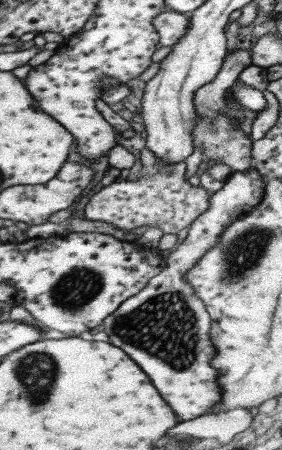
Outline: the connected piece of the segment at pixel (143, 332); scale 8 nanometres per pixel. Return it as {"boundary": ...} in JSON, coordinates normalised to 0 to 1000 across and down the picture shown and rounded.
{"boundary":[[[890,373],[862,378],[862,382],[826,382],[794,407],[791,418],[752,429],[741,464],[699,482],[699,489],[670,502],[663,524],[621,558],[603,562],[592,576],[592,593],[574,600],[574,607],[539,618],[528,633],[500,651],[450,662],[369,713],[369,733],[387,744],[390,762],[422,769],[429,778],[450,778],[450,787],[465,787],[465,796],[479,796],[479,804],[493,804],[493,813],[507,813],[507,822],[521,822],[521,831],[535,831],[535,844],[550,849],[550,858],[564,858],[564,867],[578,867],[578,884],[592,884],[606,893],[606,902],[621,902],[621,916],[649,933],[677,933],[677,929],[706,929],[720,920],[748,918],[748,911],[791,889],[791,862],[770,844],[777,827],[748,809],[748,800],[770,791],[770,773],[748,756],[755,711],[734,693],[727,671],[691,653],[684,631],[663,624],[663,604],[684,598],[755,547],[777,542],[798,511],[840,484],[869,478],[869,471],[883,471],[890,462],[918,453],[936,429],[940,407],[911,378]]]}

